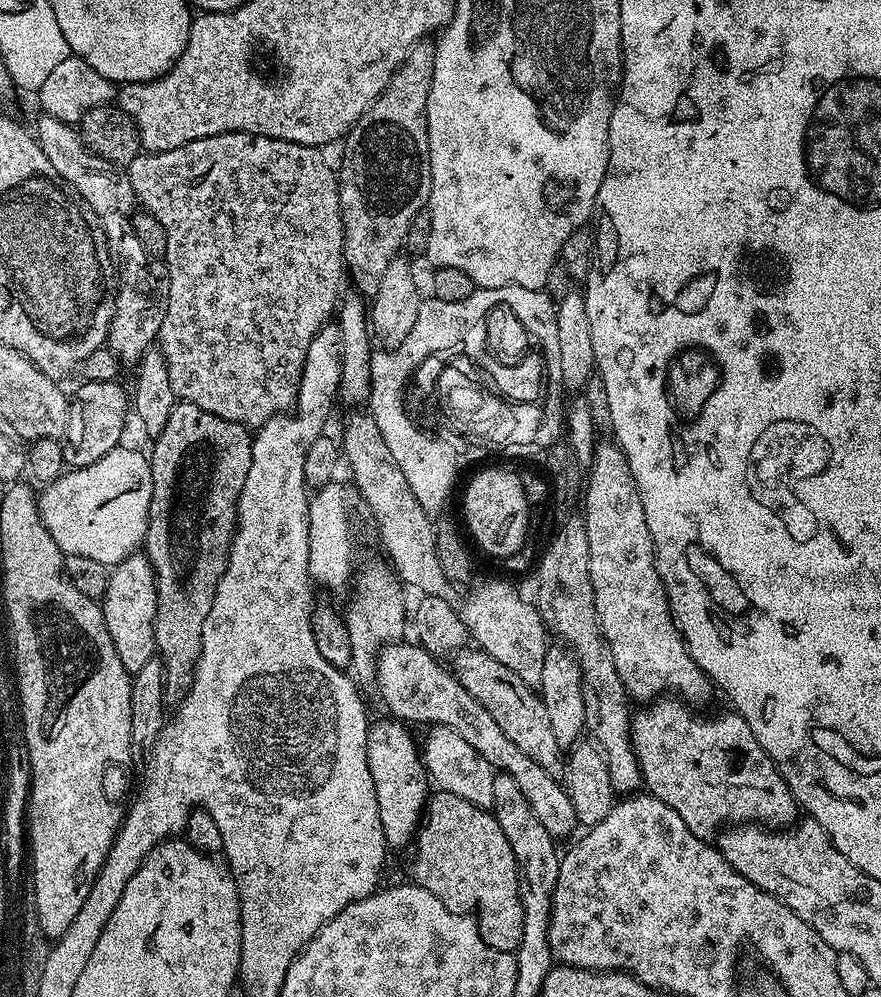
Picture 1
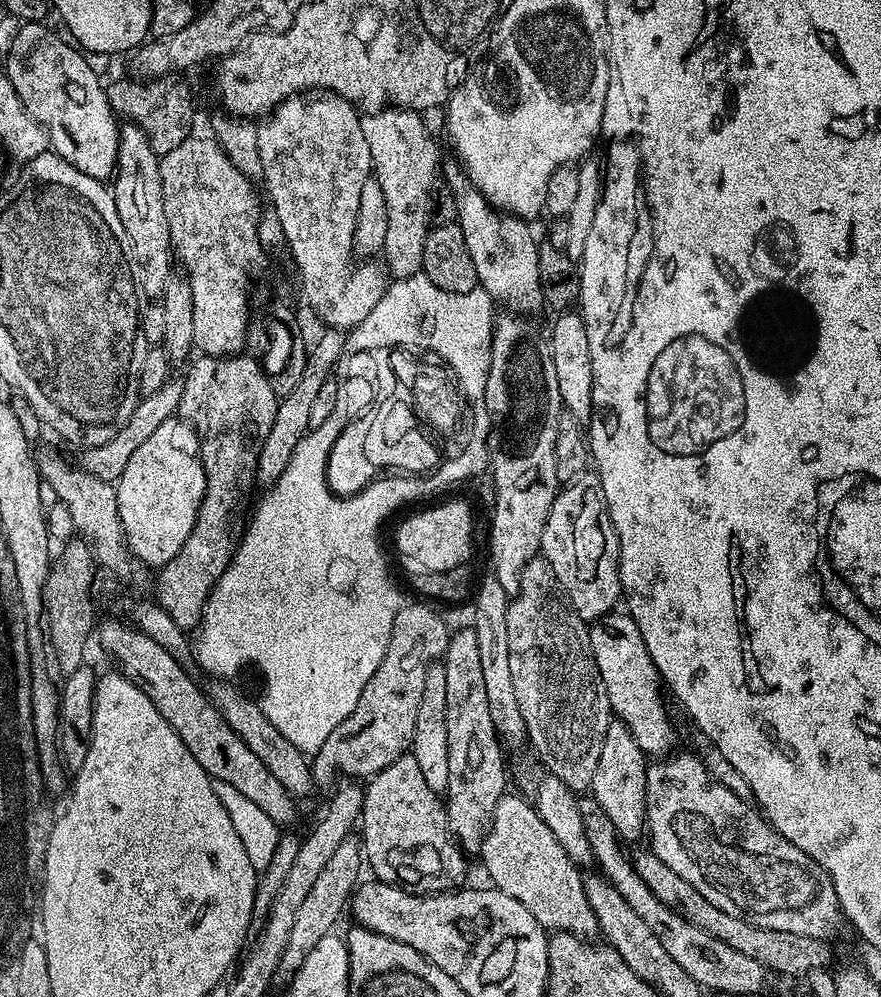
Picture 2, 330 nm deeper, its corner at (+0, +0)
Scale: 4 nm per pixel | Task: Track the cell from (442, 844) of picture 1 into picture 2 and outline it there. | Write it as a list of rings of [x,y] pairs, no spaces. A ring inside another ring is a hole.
[[[410,754],[400,756],[386,770],[371,777],[364,788],[364,811],[362,813],[362,828],[364,824],[364,840],[362,839],[362,856],[372,867],[371,875],[383,884],[393,884],[407,892],[419,896],[427,896],[433,892],[447,892],[448,880],[456,880],[460,872],[468,868],[466,853],[456,842],[450,830],[448,809],[441,793],[430,790],[422,770],[418,770],[418,762]]]

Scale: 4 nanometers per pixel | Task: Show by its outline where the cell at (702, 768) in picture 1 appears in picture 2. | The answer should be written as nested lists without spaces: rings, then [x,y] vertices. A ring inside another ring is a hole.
[[[613,610],[591,621],[588,633],[590,650],[594,654],[594,662],[598,662],[598,674],[602,674],[606,698],[610,698],[615,719],[621,720],[630,734],[634,734],[634,742],[638,742],[645,757],[660,758],[671,753],[676,732],[668,721],[668,708],[664,705],[666,692],[660,671],[650,658],[650,650],[646,650],[642,630],[638,630],[634,618],[627,611]]]

